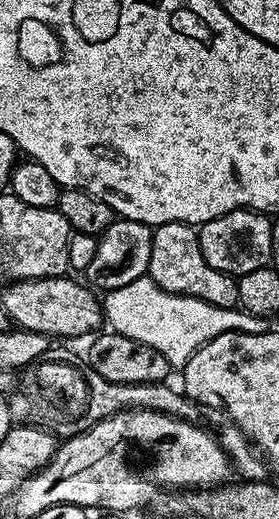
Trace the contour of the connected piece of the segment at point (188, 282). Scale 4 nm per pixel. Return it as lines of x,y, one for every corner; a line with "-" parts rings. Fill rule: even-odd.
164,223
153,228
153,248
147,274
159,289
167,289
167,293
199,297
199,301
220,307
238,306
237,279
207,265
207,257
203,257
203,249
199,249
197,231
188,223

